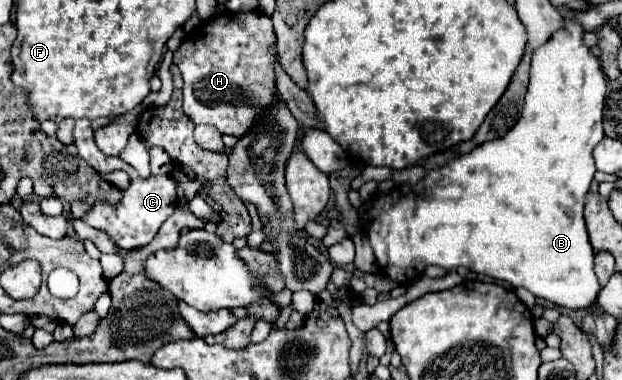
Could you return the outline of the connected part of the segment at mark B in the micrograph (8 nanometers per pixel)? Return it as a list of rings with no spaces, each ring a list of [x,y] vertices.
[[[564,17],[564,23],[566,27],[562,31],[554,33],[546,45],[532,53],[530,85],[520,121],[502,139],[486,141],[470,153],[426,171],[426,177],[416,185],[404,185],[376,197],[376,211],[376,199],[362,203],[358,217],[366,227],[376,265],[392,281],[400,285],[416,281],[428,265],[438,265],[446,271],[468,267],[474,273],[524,287],[532,295],[568,309],[586,309],[596,301],[600,285],[594,275],[594,253],[588,241],[582,207],[596,171],[592,149],[604,137],[602,107],[606,79],[598,59],[582,43],[584,29],[568,17]]]

